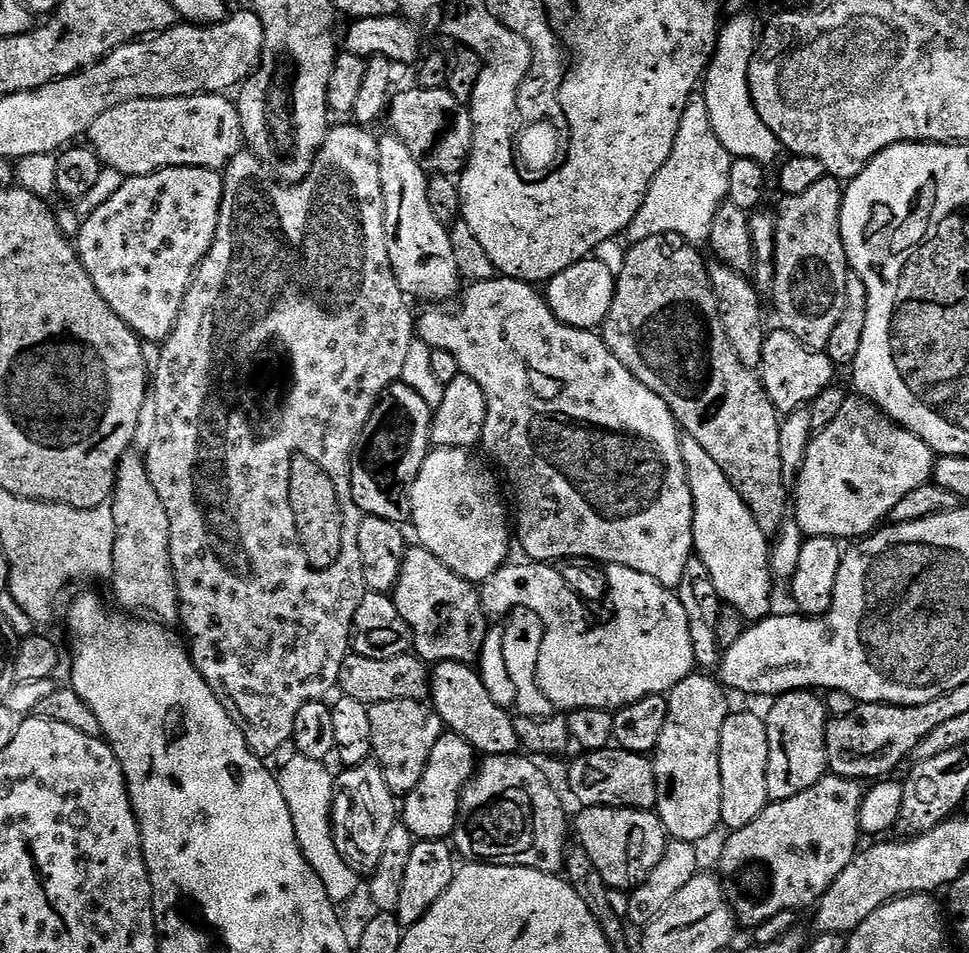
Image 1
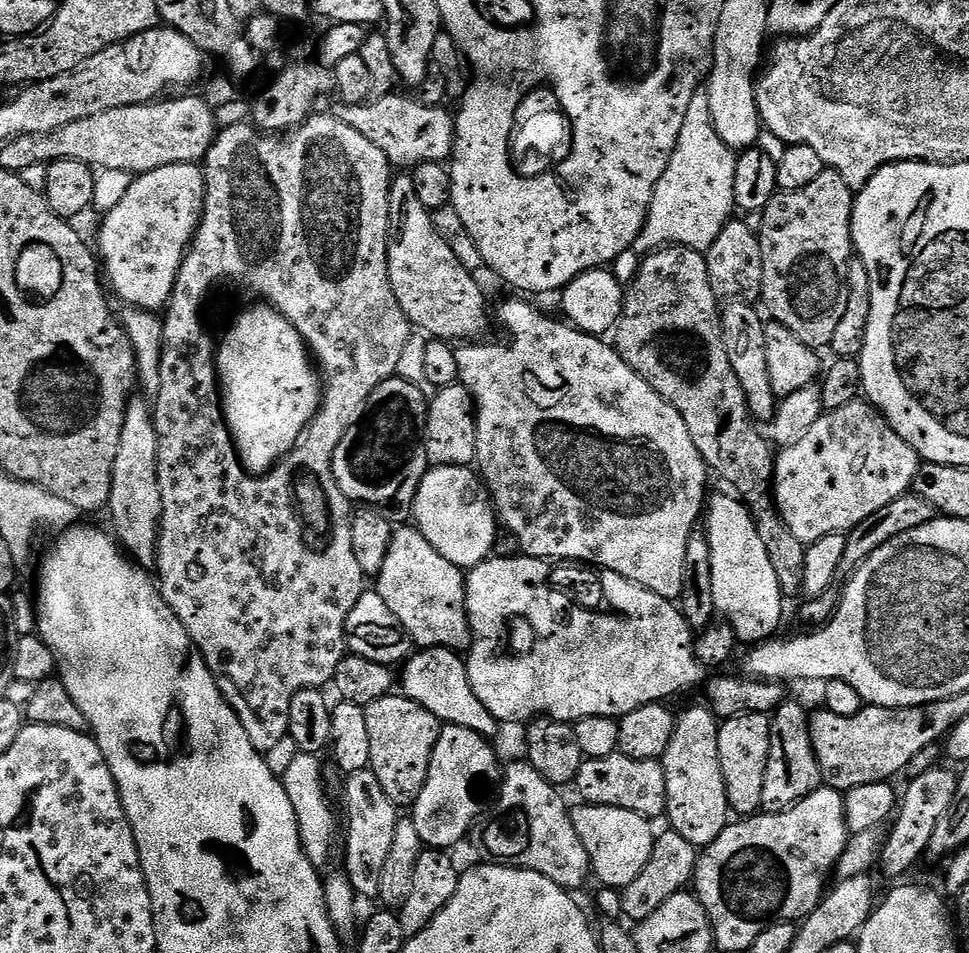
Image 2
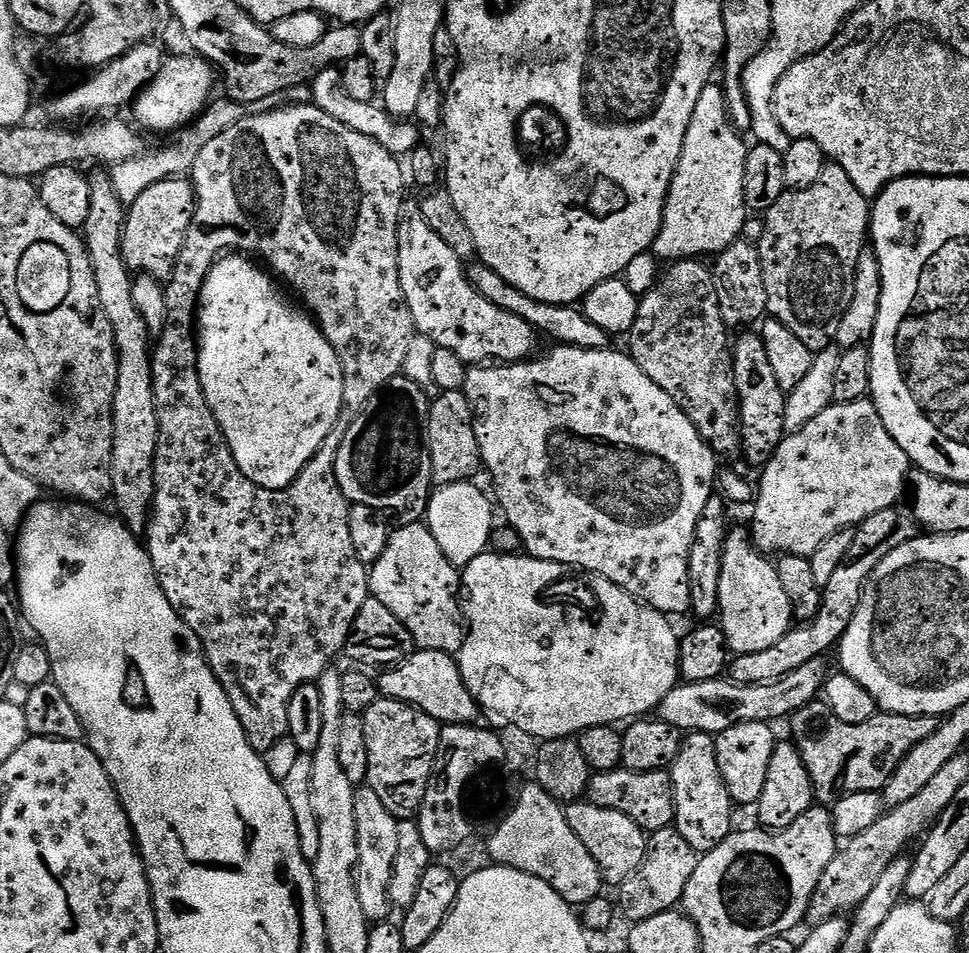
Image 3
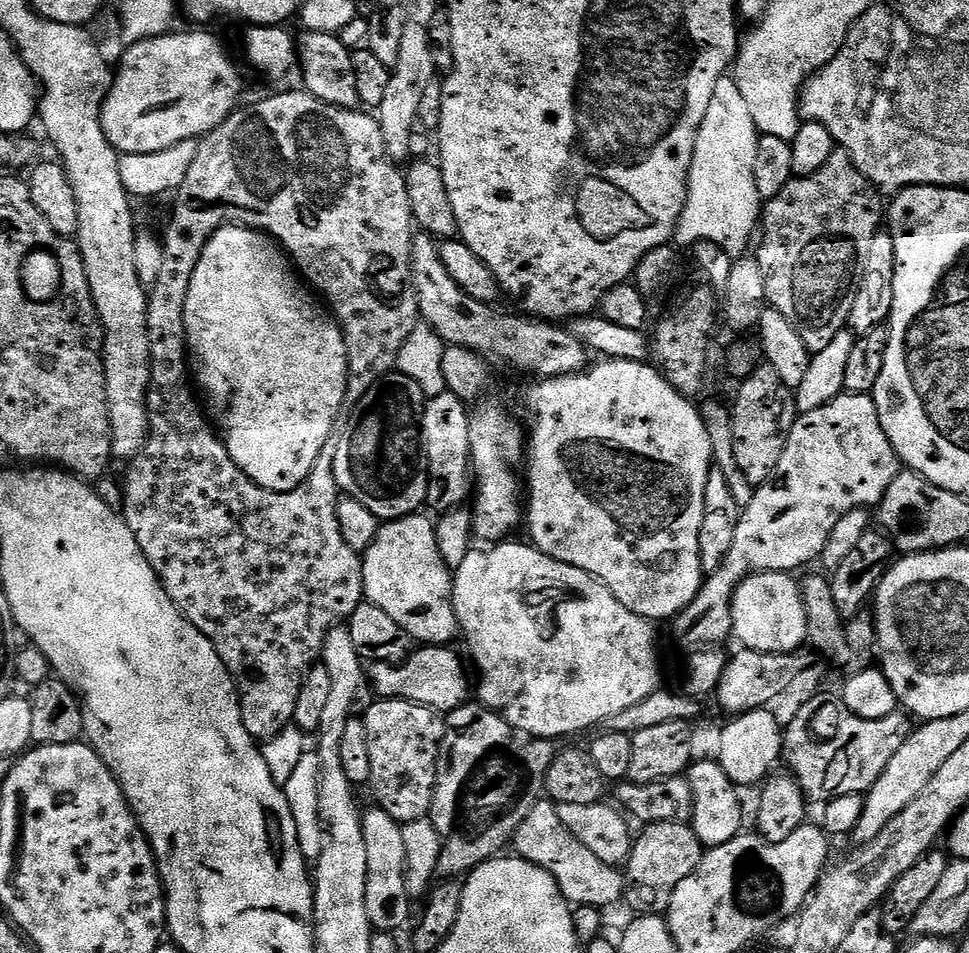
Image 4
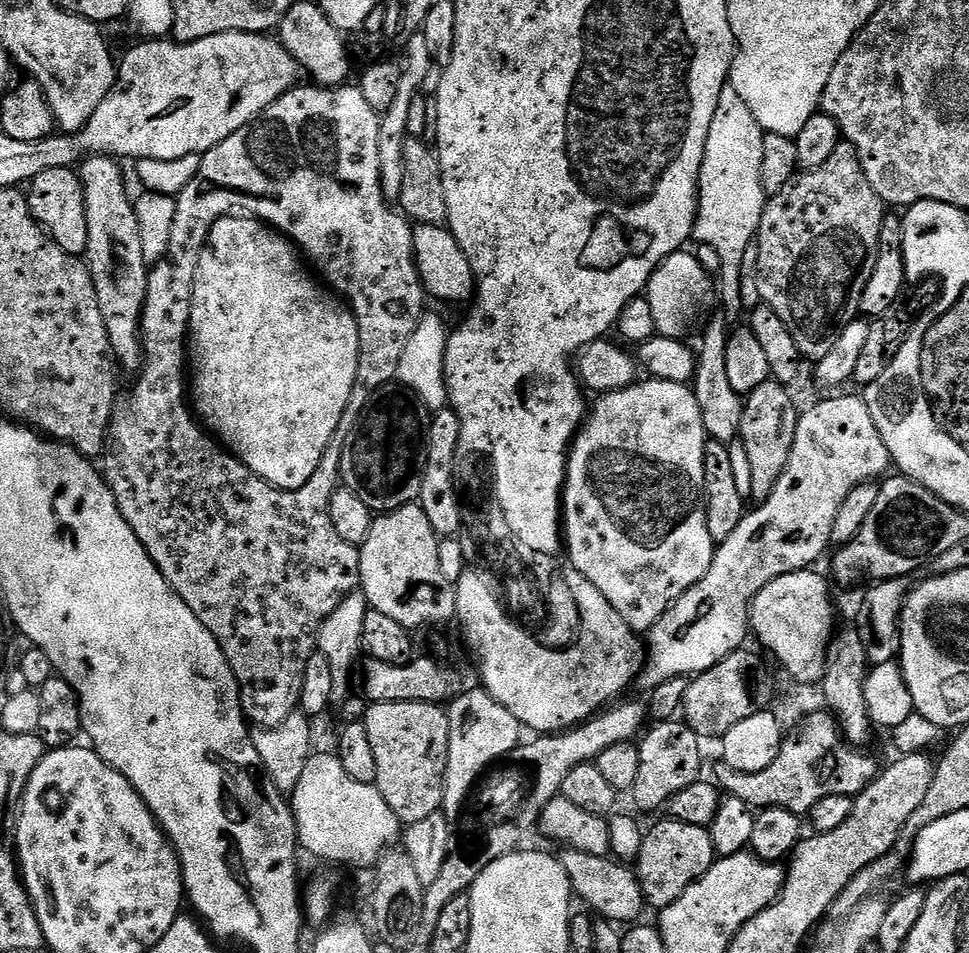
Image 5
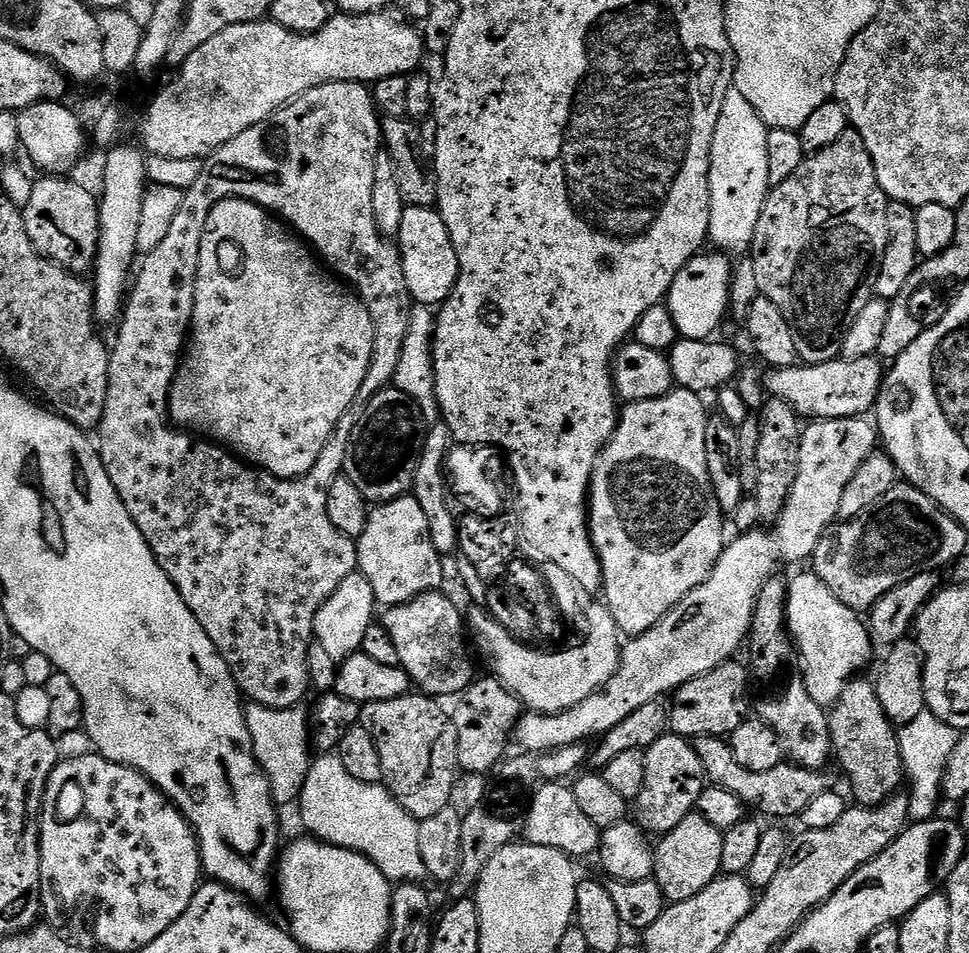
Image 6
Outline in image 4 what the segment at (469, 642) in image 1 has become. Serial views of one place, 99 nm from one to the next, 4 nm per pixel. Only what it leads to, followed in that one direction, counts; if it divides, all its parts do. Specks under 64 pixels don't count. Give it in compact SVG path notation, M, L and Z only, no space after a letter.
M424 514L381 523L378 538L364 553L366 600L394 618L398 626L424 646L448 646L460 632L452 601L453 569L438 550L436 525Z

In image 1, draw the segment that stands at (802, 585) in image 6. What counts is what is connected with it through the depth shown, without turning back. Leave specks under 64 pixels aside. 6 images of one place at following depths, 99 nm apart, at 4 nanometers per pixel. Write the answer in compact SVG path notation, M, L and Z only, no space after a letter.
M685 435L681 439L682 458L688 468L690 494L694 502L694 552L700 561L710 570L710 578L714 578L714 590L718 590L721 601L727 607L738 610L745 621L763 620L773 611L772 608L772 566L770 563L770 540L762 530L758 530L758 522L754 522L754 514L742 502L738 490L722 474L722 466L694 442L694 438Z

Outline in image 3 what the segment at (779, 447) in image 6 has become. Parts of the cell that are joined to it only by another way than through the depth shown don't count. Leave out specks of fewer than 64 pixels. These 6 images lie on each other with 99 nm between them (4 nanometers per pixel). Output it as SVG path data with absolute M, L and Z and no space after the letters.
M744 330L739 333L740 341L735 341L732 353L736 393L740 399L740 439L742 453L752 464L763 466L778 450L786 435L786 402L787 395L778 386L778 377L770 366L770 357L766 355L766 346L759 331Z

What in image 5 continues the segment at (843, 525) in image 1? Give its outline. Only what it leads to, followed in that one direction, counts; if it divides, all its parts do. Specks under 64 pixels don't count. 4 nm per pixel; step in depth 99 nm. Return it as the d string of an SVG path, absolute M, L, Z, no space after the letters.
M859 395L836 396L833 400L814 405L809 412L801 411L798 430L794 434L794 450L790 450L790 462L786 470L782 470L778 486L774 486L770 498L755 505L753 512L752 509L745 511L734 534L719 541L713 551L710 570L706 570L704 577L690 586L682 598L675 600L647 633L646 663L638 677L638 684L647 690L654 690L662 682L670 682L679 676L691 678L709 672L722 662L722 658L741 651L745 647L744 639L750 636L748 611L758 590L774 582L774 578L782 578L782 574L811 569L815 565L812 563L832 544L834 518L838 518L838 510L846 494L859 484L879 481L889 471L887 468L890 468L890 457L886 442L882 442L878 426L874 426L874 418L870 418L870 410Z

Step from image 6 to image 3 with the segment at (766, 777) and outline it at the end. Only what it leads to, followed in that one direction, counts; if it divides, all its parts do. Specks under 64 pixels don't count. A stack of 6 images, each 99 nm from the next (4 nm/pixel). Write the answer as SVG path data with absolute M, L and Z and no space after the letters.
M820 698L797 710L791 717L791 722L791 735L794 737L796 749L802 754L802 762L812 779L815 799L820 802L832 802L852 792L880 792L898 770L902 758L906 758L906 754L910 754L910 750L914 750L918 742L926 742L926 738L930 738L930 734L934 734L938 727L935 716L899 716L896 712L877 714L866 722L857 724L842 722Z

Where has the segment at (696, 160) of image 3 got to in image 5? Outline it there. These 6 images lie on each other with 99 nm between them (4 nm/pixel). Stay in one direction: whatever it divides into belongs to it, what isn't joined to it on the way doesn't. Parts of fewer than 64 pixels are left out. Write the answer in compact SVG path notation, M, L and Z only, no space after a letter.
M725 86L722 90L722 94L718 98L718 110L714 110L714 122L710 122L710 134L706 138L706 150L704 151L704 157L702 158L702 166L700 167L700 199L698 201L698 207L696 210L696 225L692 231L695 243L705 244L706 246L714 246L719 255L719 261L721 262L721 268L718 273L718 304L720 300L722 313L724 314L729 325L736 326L741 323L740 315L744 312L744 296L740 293L740 275L743 274L744 259L749 259L749 249L753 247L756 232L760 228L762 222L762 214L764 213L764 205L766 203L766 197L762 190L762 182L760 181L760 175L762 174L762 142L764 141L765 131L758 126L758 122L754 118L754 114L750 114L750 110L746 107L746 102L742 102L742 97L738 94L738 90L734 90L730 86Z

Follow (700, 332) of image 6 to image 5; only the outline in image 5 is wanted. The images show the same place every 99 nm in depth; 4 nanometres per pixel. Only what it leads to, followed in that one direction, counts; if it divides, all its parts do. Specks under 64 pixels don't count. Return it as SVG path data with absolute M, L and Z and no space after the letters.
M681 250L670 254L654 270L654 274L648 279L646 298L650 302L650 314L654 314L655 335L684 340L687 332L700 320L704 307L714 300L714 280L710 273L703 268L698 258L688 250Z

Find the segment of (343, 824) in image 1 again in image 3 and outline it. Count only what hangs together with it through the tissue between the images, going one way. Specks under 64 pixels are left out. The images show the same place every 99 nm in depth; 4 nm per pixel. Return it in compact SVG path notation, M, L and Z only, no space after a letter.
M367 786L357 787L354 798L354 822L358 822L358 862L354 880L358 886L358 898L362 902L362 914L369 922L384 922L394 912L390 898L390 874L394 874L394 858L398 855L398 826L400 821Z

